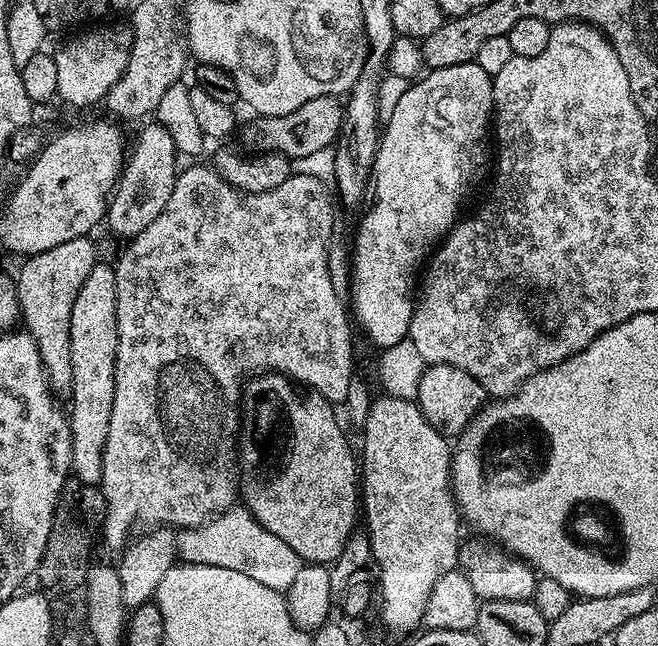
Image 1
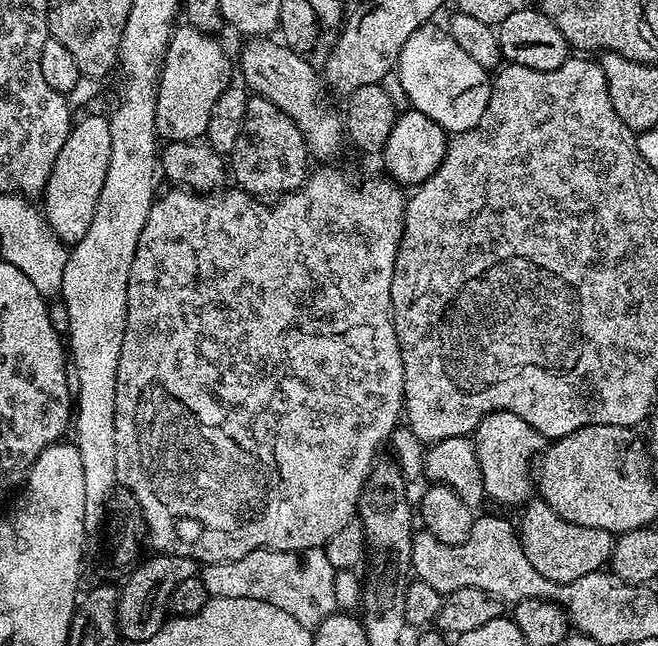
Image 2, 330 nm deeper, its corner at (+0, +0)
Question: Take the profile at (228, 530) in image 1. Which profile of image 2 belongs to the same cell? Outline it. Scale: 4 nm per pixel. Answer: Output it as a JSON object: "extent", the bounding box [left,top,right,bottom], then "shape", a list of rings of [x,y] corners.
{"extent":[200,548,337,630],"shape":[[[259,548],[234,562],[205,565],[200,577],[209,597],[254,598],[258,602],[270,602],[270,606],[286,610],[290,618],[298,618],[302,626],[314,630],[337,611],[336,574],[337,570],[326,558],[323,548],[311,548],[305,552],[275,552]]]}

